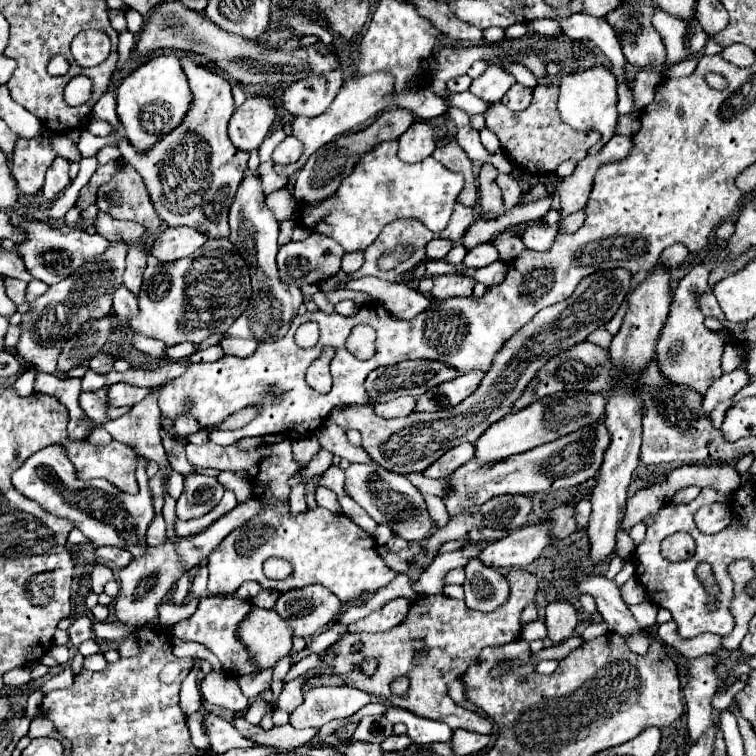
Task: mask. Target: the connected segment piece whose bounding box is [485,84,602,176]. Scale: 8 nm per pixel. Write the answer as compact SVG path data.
M538 84L534 88L534 102L526 110L514 112L508 110L501 102L497 102L492 104L485 114L486 126L498 136L508 160L520 164L522 170L534 176L556 172L556 166L560 166L564 160L586 158L588 150L602 140L602 136L596 132L588 132L588 134L576 132L560 120L557 93L559 93L557 85Z

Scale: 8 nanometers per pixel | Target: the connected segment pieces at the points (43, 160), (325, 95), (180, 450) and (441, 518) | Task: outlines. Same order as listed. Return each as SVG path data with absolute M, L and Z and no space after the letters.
M46 138L18 140L14 146L11 171L22 194L36 194L56 152Z
M338 66L332 72L312 74L300 82L288 86L276 100L276 108L280 114L288 116L320 116L324 114L332 100L336 98L340 86L344 84L342 68Z
M162 432L162 436L164 436L162 440L164 440L164 448L166 448L166 454L168 454L172 470L180 472L182 476L196 474L196 470L184 458L184 442L174 442L174 436L170 436L168 432Z
M426 496L426 504L428 504L428 512L432 516L432 520L438 524L438 526L444 526L448 522L448 512L446 512L446 506L442 504L442 500L438 496Z

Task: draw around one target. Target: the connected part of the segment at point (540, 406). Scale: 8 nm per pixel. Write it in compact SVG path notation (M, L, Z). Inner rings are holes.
M572 392L572 394L552 394L546 398L536 400L534 404L518 410L514 414L504 416L500 422L494 422L476 442L476 458L480 464L494 464L498 460L508 458L510 454L520 454L532 450L540 444L552 442L576 430L588 428L596 424L604 414L606 400L602 394L596 392Z

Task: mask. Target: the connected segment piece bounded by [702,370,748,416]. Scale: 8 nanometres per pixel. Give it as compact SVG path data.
M734 370L724 374L720 380L716 380L708 392L702 396L702 410L706 416L710 416L710 412L724 400L732 398L742 386L748 384L748 372L746 370Z

